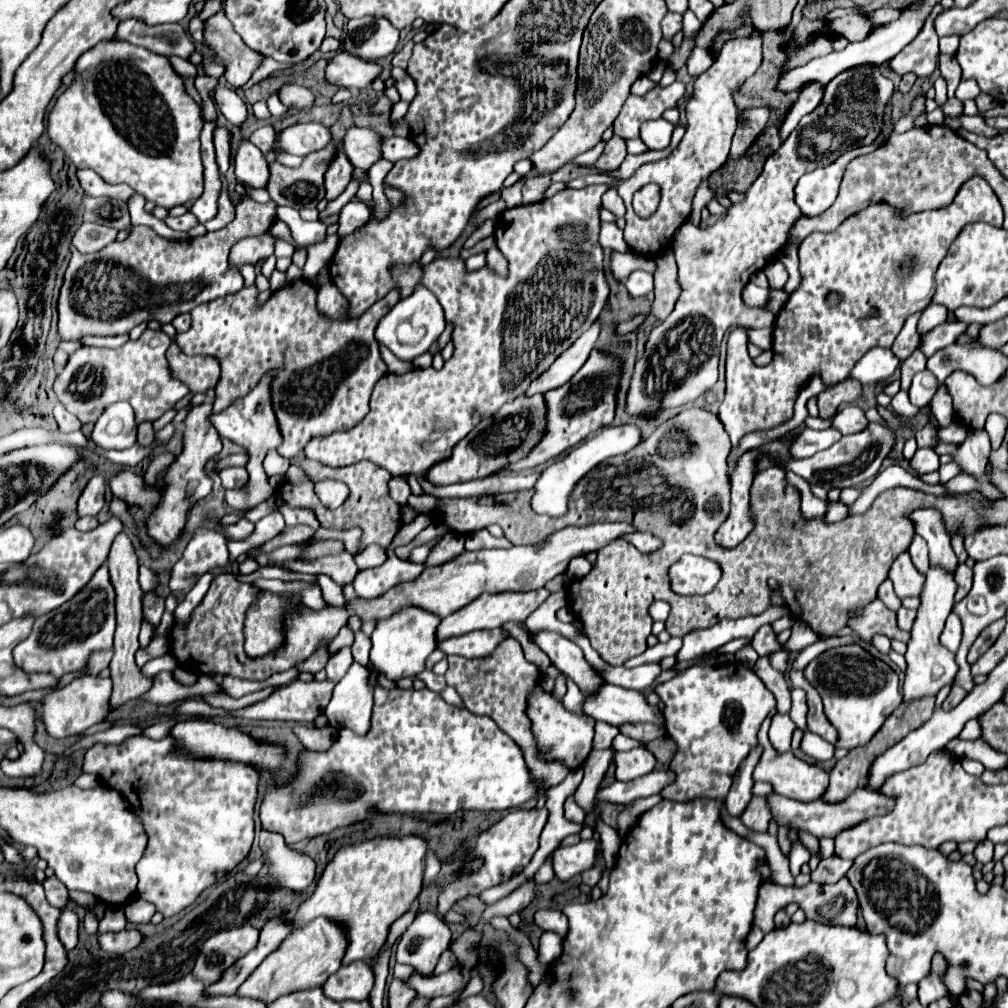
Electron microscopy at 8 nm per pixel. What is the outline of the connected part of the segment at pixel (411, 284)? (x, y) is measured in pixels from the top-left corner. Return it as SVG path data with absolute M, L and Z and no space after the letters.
M595 184L581 190L561 190L547 200L505 210L497 220L495 240L509 264L507 278L495 276L489 266L467 272L463 258L437 256L427 266L419 262L395 264L391 276L395 278L395 290L401 300L407 298L417 284L423 284L437 296L445 312L445 322L453 324L453 356L441 370L411 370L401 376L385 374L373 388L369 414L355 428L309 440L303 454L333 468L369 460L391 472L391 476L425 474L427 468L447 460L455 444L481 420L493 416L505 402L525 394L531 380L543 374L543 370L599 318L607 302L609 284L605 280L603 248L599 244L599 208L601 196L609 188L609 184Z

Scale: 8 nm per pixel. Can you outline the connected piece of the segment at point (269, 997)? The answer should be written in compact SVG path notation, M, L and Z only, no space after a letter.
M319 918L313 920L311 924L303 924L303 928L293 928L287 940L275 952L271 952L241 984L237 996L247 996L269 1004L283 994L323 986L325 980L335 970L339 970L345 950L347 950L347 936L343 936L343 930L339 930L337 924L331 924L331 920Z

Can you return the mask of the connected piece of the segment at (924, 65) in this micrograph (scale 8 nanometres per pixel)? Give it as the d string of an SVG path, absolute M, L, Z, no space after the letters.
M935 6L933 12L929 14L923 30L907 44L891 62L889 68L903 76L913 72L917 78L929 78L935 68L937 68L937 54L939 54L939 44L937 44L937 32L933 28L935 16L943 11L942 6Z

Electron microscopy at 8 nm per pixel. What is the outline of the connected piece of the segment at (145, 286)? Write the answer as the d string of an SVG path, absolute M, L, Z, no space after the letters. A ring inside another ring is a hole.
M240 196L235 205L235 220L217 230L207 232L205 236L187 238L187 240L167 240L157 236L147 226L133 226L131 234L123 242L113 242L101 252L95 254L79 254L75 248L71 248L71 262L65 272L65 280L61 286L59 296L59 336L61 340L77 340L81 336L115 336L115 334L127 334L131 328L135 328L141 322L157 320L161 324L169 324L175 316L191 312L195 306L211 302L219 296L235 294L243 288L243 276L237 266L229 266L229 252L235 242L247 236L259 236L271 228L275 222L275 202L259 204L251 200L249 196ZM141 294L147 294L145 306L137 306L133 298L139 298Z

